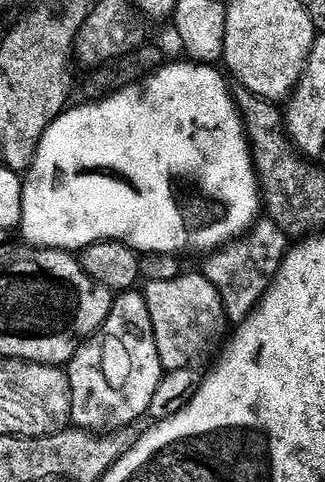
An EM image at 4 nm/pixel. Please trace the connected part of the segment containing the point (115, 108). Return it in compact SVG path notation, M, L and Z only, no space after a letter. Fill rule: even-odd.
M191 60L183 61L176 62L173 66L165 64L138 85L126 88L101 102L76 104L76 107L73 105L53 120L40 141L36 159L28 176L32 178L23 179L24 195L19 229L24 230L24 238L29 242L29 247L80 252L96 242L118 241L146 254L162 252L177 256L185 256L184 254L188 253L207 255L244 237L256 225L262 214L260 184L256 177L256 167L252 164L248 131L244 129L240 109L232 99L229 83L224 83L224 78L216 66L202 66Z

